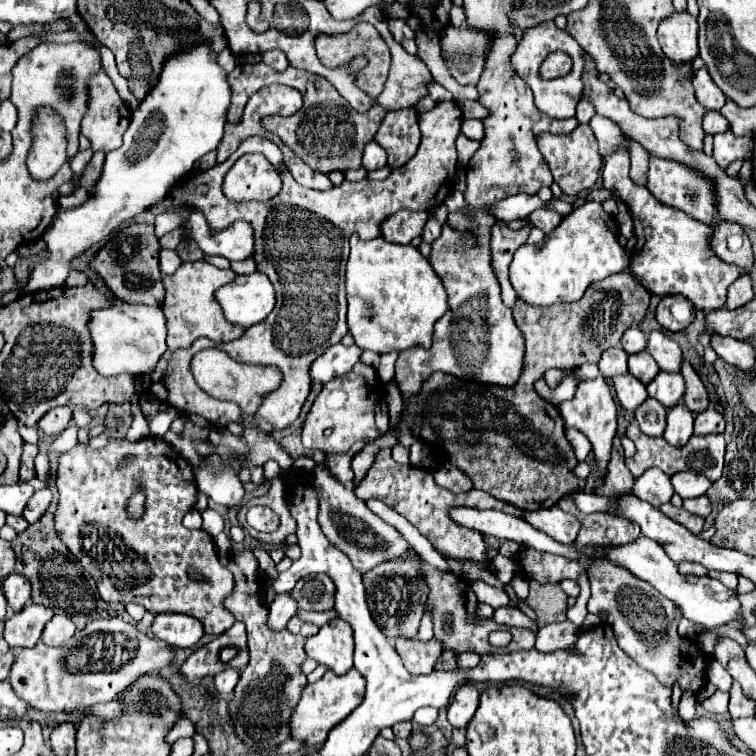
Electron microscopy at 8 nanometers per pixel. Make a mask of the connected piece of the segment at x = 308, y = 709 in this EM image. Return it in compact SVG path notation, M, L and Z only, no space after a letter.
M351 669L345 675L335 675L327 671L317 683L305 687L301 701L295 707L293 717L291 717L293 737L303 739L309 747L321 745L327 739L329 731L335 725L339 725L353 709L357 709L357 705L363 701L363 693L365 693L365 681L357 669Z

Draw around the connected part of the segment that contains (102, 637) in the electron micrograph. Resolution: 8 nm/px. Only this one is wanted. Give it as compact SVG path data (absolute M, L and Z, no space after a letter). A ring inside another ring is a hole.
M97 619L83 631L77 631L63 647L47 647L39 641L31 649L21 649L11 667L9 683L33 709L65 713L113 701L141 675L171 665L171 659L173 649L159 647L155 637L147 637L121 619Z

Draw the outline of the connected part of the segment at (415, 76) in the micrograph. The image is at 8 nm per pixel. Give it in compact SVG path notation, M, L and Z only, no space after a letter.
M371 7L371 9L365 9L365 13L357 19L353 19L353 23L359 23L359 21L367 21L371 23L379 35L383 37L383 41L387 43L389 51L391 51L391 69L389 69L389 75L387 75L387 81L385 81L385 89L381 93L381 105L385 107L387 111L395 111L399 109L405 109L405 107L415 107L423 97L429 95L427 91L427 85L433 83L433 75L429 73L429 69L425 67L425 63L415 57L415 55L409 55L391 35L391 31L387 29L387 17L383 13L379 13L377 7Z

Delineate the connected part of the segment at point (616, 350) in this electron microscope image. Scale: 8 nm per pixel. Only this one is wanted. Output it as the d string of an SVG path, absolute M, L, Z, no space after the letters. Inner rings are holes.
M611 347L607 349L607 353L603 353L601 361L599 361L599 371L603 377L611 379L615 375L623 375L627 373L627 353L623 347Z

